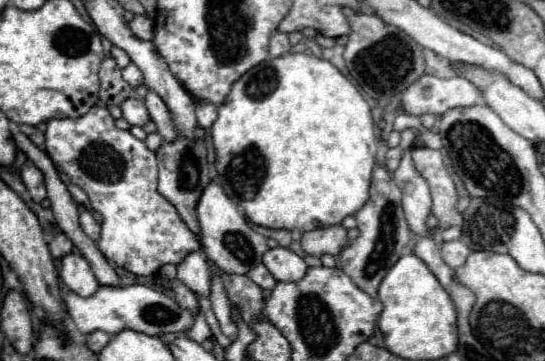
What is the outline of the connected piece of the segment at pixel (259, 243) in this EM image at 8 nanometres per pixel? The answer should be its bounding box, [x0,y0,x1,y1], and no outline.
[196,182,268,274]

